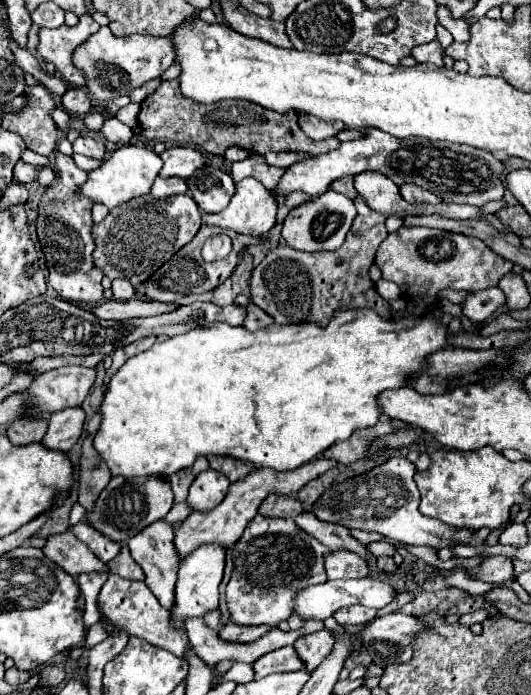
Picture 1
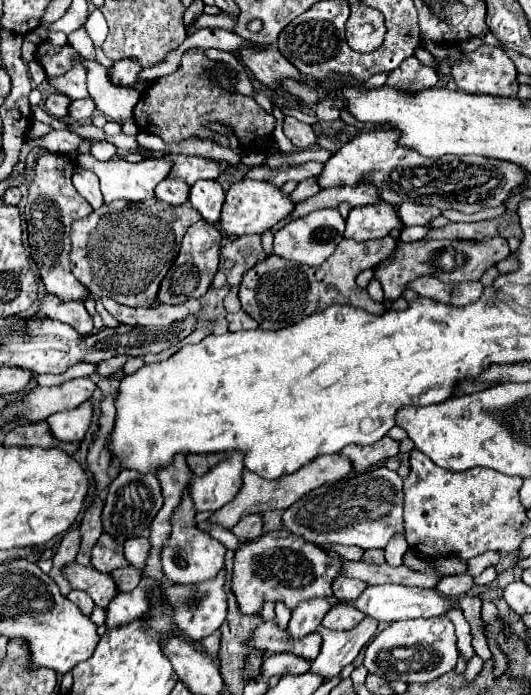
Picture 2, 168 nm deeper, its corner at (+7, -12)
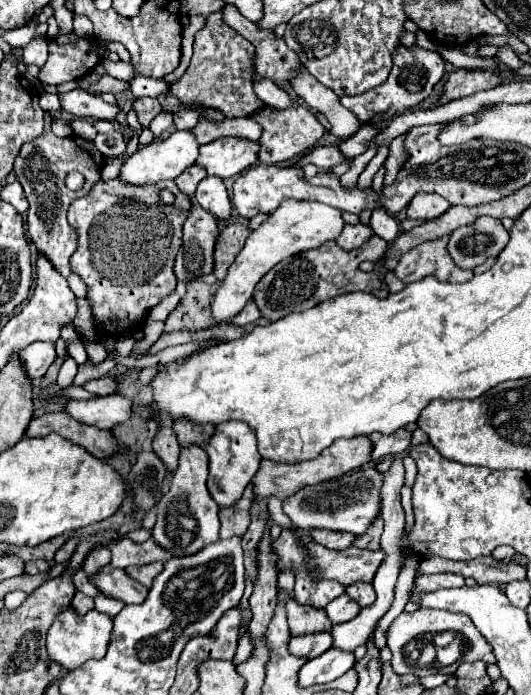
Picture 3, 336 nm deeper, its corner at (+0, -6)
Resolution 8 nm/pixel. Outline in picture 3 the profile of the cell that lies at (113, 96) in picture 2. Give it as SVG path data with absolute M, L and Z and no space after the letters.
M74 32L50 40L50 56L40 68L38 80L42 84L60 84L68 80L80 80L100 62L96 40L80 38Z

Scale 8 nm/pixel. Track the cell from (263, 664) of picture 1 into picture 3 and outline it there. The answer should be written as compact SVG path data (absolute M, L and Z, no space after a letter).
M326 630L324 634L300 634L290 640L290 652L306 658L316 658L332 646L332 634Z

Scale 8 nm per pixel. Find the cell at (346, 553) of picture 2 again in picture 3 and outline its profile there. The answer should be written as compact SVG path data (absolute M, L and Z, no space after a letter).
M312 530L308 532L310 538L314 538L314 542L326 546L326 548L334 548L334 550L344 550L348 546L352 546L354 536L348 532L330 532L330 530Z

